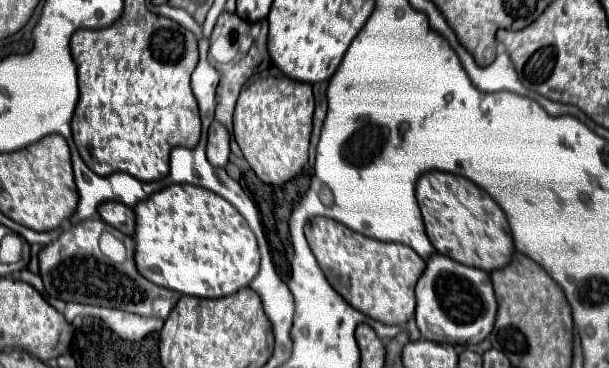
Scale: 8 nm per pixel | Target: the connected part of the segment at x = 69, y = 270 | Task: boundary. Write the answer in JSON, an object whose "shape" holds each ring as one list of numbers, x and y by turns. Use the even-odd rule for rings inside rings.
{"shape":[[100,218,84,220,80,224,74,224,70,230,64,230,56,242,42,248,40,252,40,276,44,280,46,292,52,298,60,298,64,302,80,302,80,304,92,304,92,306,110,306,110,308,122,308,132,314,140,316,156,316,166,320,174,304,180,300,180,292,160,288,154,282,146,280,134,262,134,240,116,228,112,228,112,234,120,238,122,242,128,242,128,260,124,264,110,262,98,248,100,234,110,230,110,224,106,224]]}

